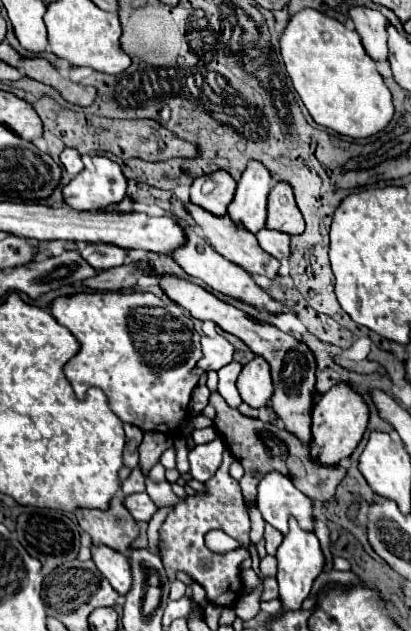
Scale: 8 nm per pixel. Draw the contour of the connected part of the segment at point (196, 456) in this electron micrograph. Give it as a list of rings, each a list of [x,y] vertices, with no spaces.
[[[215,438],[213,442],[191,448],[191,452],[189,452],[189,464],[191,464],[189,474],[199,482],[207,482],[217,472],[219,464],[221,464],[221,454],[225,450],[227,450],[227,446],[225,446],[223,438]]]

